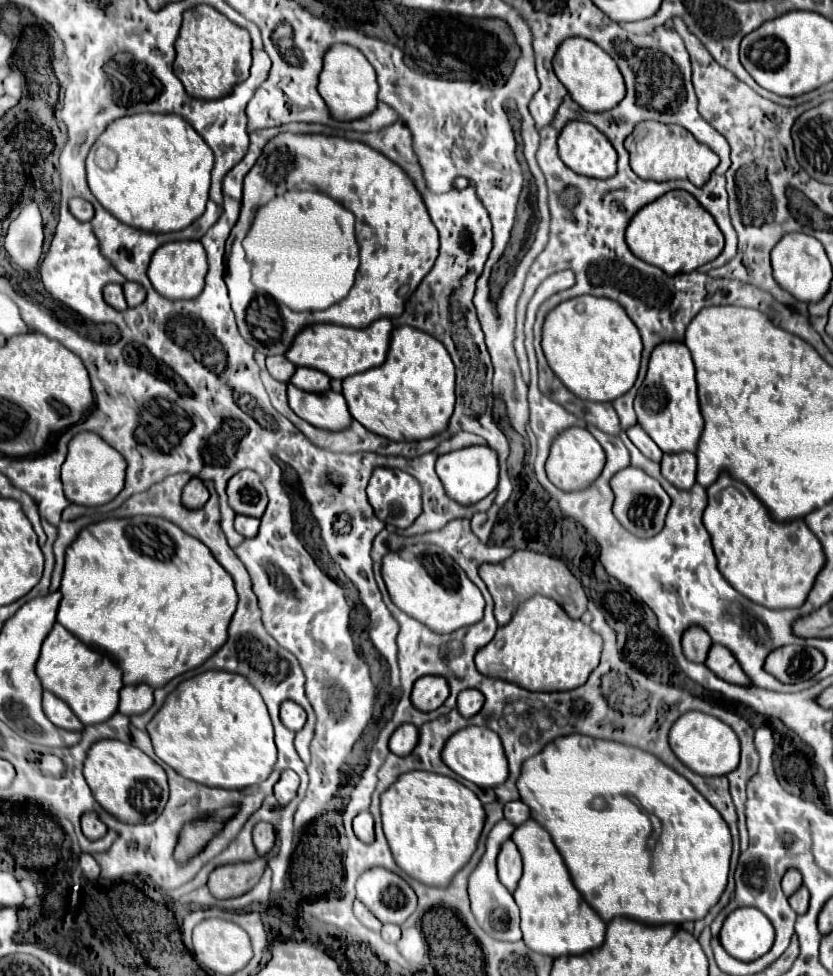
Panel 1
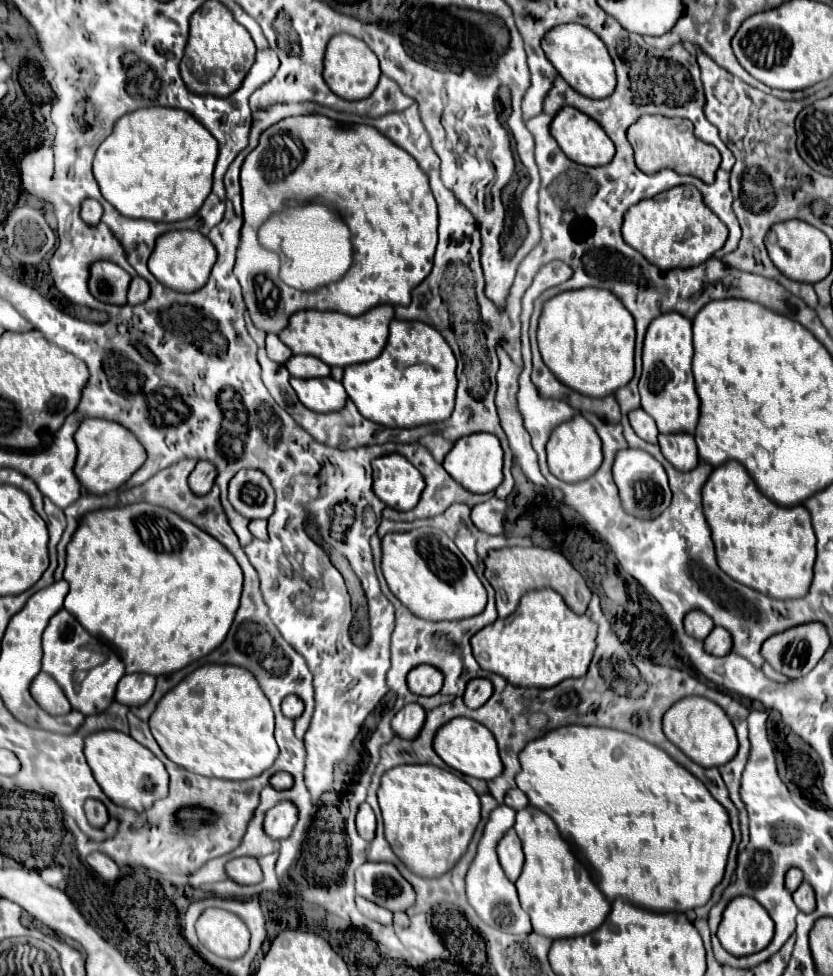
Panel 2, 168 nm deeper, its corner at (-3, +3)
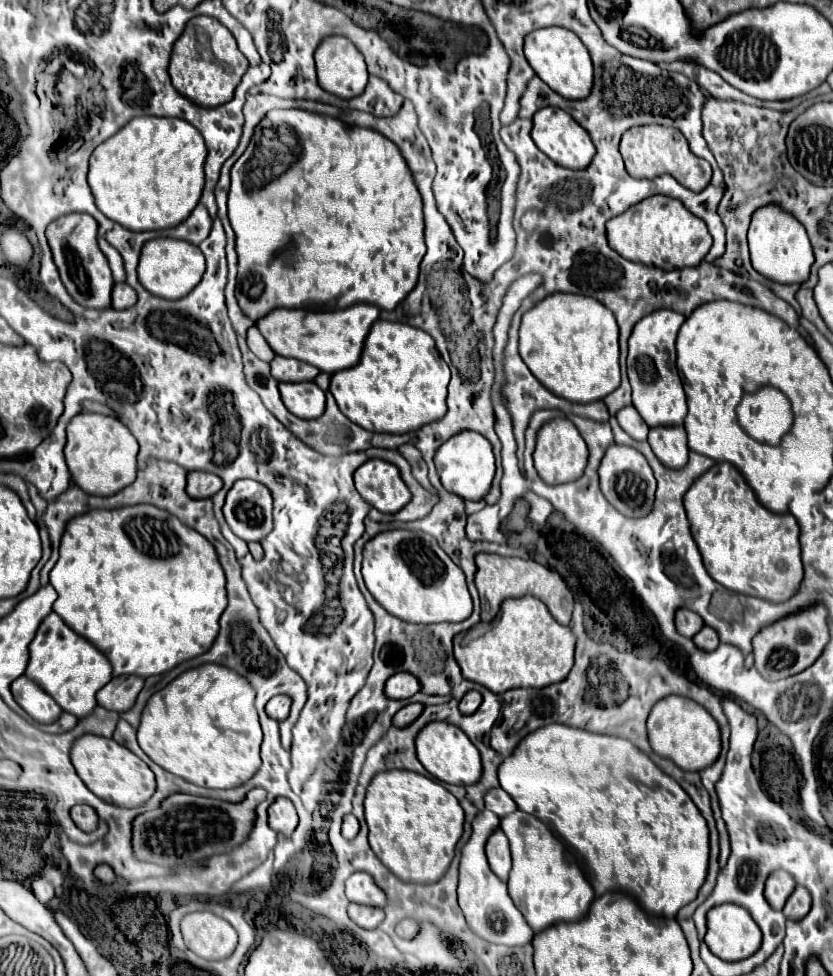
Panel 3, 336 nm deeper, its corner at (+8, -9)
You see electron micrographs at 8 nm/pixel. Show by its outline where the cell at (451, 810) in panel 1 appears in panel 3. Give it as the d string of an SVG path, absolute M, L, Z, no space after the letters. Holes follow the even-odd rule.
M383 771L373 777L365 797L369 845L379 861L401 881L437 883L463 835L463 809L441 783L413 771Z

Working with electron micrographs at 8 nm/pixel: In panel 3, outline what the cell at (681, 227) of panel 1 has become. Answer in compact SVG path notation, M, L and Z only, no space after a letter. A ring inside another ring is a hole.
M653 195L627 209L623 215L607 223L609 247L633 263L659 267L663 271L697 267L711 249L711 235L705 223L689 213L679 199L667 195Z

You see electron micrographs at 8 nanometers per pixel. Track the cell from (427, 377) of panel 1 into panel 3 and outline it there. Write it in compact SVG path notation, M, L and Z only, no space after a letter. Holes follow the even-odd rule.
M377 321L365 341L359 365L331 377L329 391L347 419L373 433L403 435L445 415L449 367L425 331L403 323Z

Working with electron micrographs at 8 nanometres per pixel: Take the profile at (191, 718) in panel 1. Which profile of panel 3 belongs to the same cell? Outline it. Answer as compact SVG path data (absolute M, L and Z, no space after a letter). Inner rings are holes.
M201 665L181 673L165 689L157 691L145 705L137 729L139 747L165 771L209 789L233 789L247 783L261 765L259 747L263 731L255 711L255 691L249 681L229 667Z

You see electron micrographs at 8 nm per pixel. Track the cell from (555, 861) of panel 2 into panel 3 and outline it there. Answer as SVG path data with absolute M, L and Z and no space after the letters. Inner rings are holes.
M523 811L503 817L501 829L509 839L513 857L513 869L507 883L509 897L523 913L529 927L539 933L555 923L581 921L589 913L595 895L581 867L566 857L572 856L573 850L563 845L537 817Z

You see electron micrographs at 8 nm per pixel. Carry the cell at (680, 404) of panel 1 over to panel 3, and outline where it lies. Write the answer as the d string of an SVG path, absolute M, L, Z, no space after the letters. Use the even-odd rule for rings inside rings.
M653 311L653 315L645 315L645 319L633 327L629 337L627 371L633 389L633 407L651 429L683 425L687 415L683 383L675 367L675 339L683 321L685 317L677 315L677 311Z

